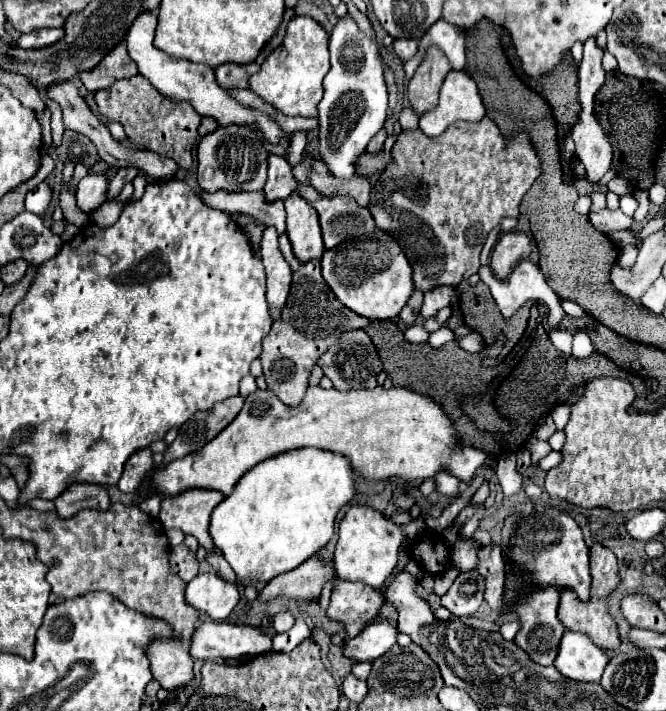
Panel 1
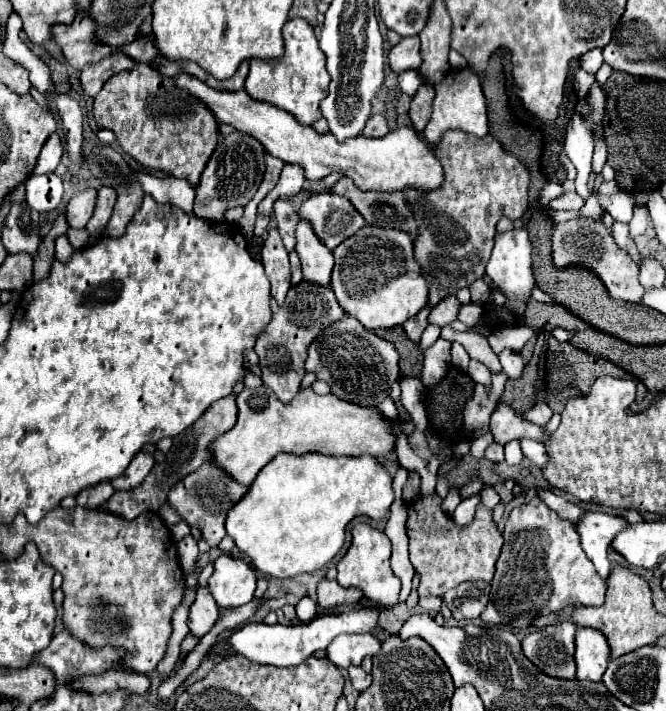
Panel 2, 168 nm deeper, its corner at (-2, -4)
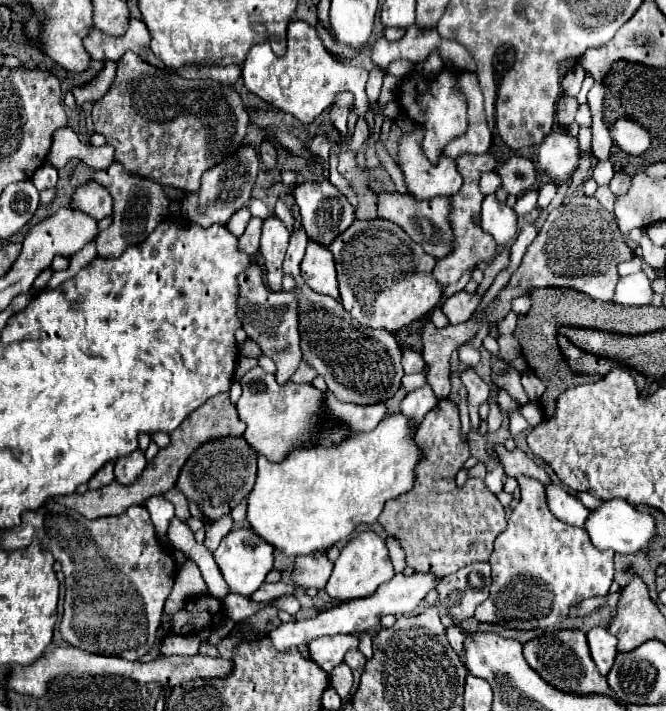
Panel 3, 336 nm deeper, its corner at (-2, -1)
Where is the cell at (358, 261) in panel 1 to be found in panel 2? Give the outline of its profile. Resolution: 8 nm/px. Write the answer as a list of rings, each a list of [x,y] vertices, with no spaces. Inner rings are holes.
[[[364,225],[332,253],[336,257],[332,291],[340,307],[366,329],[390,329],[402,325],[428,305],[428,283],[414,259],[414,243],[410,235],[396,229]]]

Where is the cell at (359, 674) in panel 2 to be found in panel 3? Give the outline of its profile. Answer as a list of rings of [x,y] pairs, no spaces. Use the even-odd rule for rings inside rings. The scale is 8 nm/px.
[[[358,650],[348,652],[348,654],[346,654],[346,658],[344,658],[344,662],[346,662],[352,670],[362,670],[362,668],[366,666],[366,658],[364,658],[364,654],[362,654],[362,652],[358,652]]]

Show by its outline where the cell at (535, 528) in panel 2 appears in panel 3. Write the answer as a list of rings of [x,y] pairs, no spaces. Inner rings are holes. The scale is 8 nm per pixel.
[[[518,476],[522,498],[508,518],[506,530],[496,538],[490,556],[490,596],[476,608],[476,620],[498,622],[506,628],[550,628],[564,620],[570,604],[592,596],[606,596],[614,576],[614,550],[590,546],[582,528],[560,522],[546,506],[544,486],[528,476]]]

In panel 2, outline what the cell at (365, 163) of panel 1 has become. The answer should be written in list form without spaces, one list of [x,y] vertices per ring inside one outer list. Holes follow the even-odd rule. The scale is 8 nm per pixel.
[[[186,73],[178,75],[174,81],[178,87],[190,89],[190,93],[194,93],[198,99],[206,101],[206,105],[210,105],[210,111],[218,115],[220,123],[230,123],[238,131],[252,135],[264,145],[268,153],[282,159],[284,163],[300,165],[306,173],[306,179],[316,181],[328,177],[334,171],[342,171],[362,191],[386,191],[386,193],[404,189],[416,189],[424,193],[434,191],[444,183],[444,171],[438,157],[434,155],[432,145],[414,127],[398,127],[380,139],[366,139],[358,135],[344,143],[338,143],[332,137],[332,133],[320,135],[312,127],[294,121],[290,113],[270,103],[252,99],[244,89],[234,93],[210,89],[208,85],[202,85],[202,81],[186,77]]]

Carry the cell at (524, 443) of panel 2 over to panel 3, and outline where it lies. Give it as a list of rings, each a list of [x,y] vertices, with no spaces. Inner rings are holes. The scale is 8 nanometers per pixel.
[[[512,412],[510,414],[510,436],[516,438],[518,434],[522,434],[526,430],[528,430],[528,422],[520,416],[520,412]]]

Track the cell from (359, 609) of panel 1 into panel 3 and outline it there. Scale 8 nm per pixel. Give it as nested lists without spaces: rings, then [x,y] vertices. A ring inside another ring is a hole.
[[[326,552],[308,554],[296,560],[296,566],[292,570],[292,582],[298,588],[318,588],[324,590],[326,582],[332,574],[332,564],[326,558]]]

